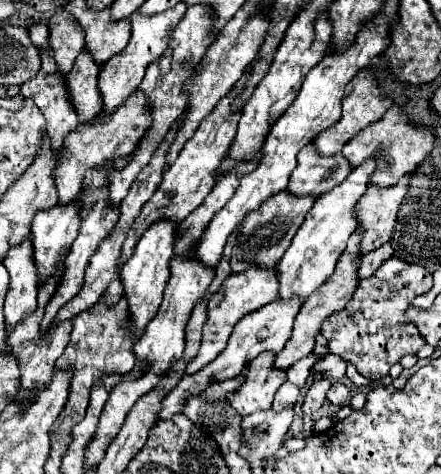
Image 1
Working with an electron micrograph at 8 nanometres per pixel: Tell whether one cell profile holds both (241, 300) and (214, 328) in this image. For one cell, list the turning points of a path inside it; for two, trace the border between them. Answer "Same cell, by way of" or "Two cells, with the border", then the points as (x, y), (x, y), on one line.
Same cell, by way of (226, 310)

